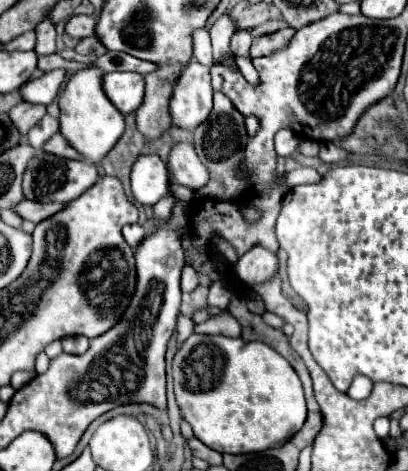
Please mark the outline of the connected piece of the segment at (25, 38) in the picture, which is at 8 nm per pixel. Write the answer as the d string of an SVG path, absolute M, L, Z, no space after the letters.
M30 31L30 33L22 33L20 37L8 41L4 45L4 49L6 51L30 51L30 49L34 49L34 43L36 43L36 35L34 35L34 31Z

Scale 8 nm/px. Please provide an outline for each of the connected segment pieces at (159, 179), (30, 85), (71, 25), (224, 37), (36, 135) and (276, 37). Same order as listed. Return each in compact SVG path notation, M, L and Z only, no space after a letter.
M142 155L132 165L130 173L132 195L142 205L156 205L168 195L168 167L156 155Z
M56 69L56 71L44 73L38 79L30 79L28 83L24 83L20 87L22 99L30 101L30 103L36 103L36 105L50 105L60 91L64 75L66 75L64 69Z
M72 15L66 21L66 35L76 37L76 39L84 39L94 35L94 27L96 27L96 19L90 15Z
M230 13L218 17L218 21L208 29L214 47L214 63L224 63L226 67L236 67L236 57L230 51L230 39L238 31L238 25Z
M44 115L44 119L36 127L32 127L32 131L26 135L26 139L34 149L40 149L56 131L58 131L58 119Z
M286 27L286 29L280 29L272 35L264 35L264 37L258 37L252 41L252 49L250 49L250 55L272 55L276 53L278 49L286 47L292 39L292 35L296 33L296 29L292 27Z

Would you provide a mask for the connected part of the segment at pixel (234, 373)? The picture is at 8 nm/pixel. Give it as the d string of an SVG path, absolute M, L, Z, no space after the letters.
M192 333L172 361L174 395L194 435L218 453L258 453L284 445L306 421L306 399L292 365L266 343Z

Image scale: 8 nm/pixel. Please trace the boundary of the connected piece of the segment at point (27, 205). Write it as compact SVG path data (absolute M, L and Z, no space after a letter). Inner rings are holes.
M22 199L22 201L14 207L14 211L16 211L22 219L40 223L42 219L46 219L46 217L58 213L62 207L64 207L64 203L36 203L36 201L30 201L30 199Z

